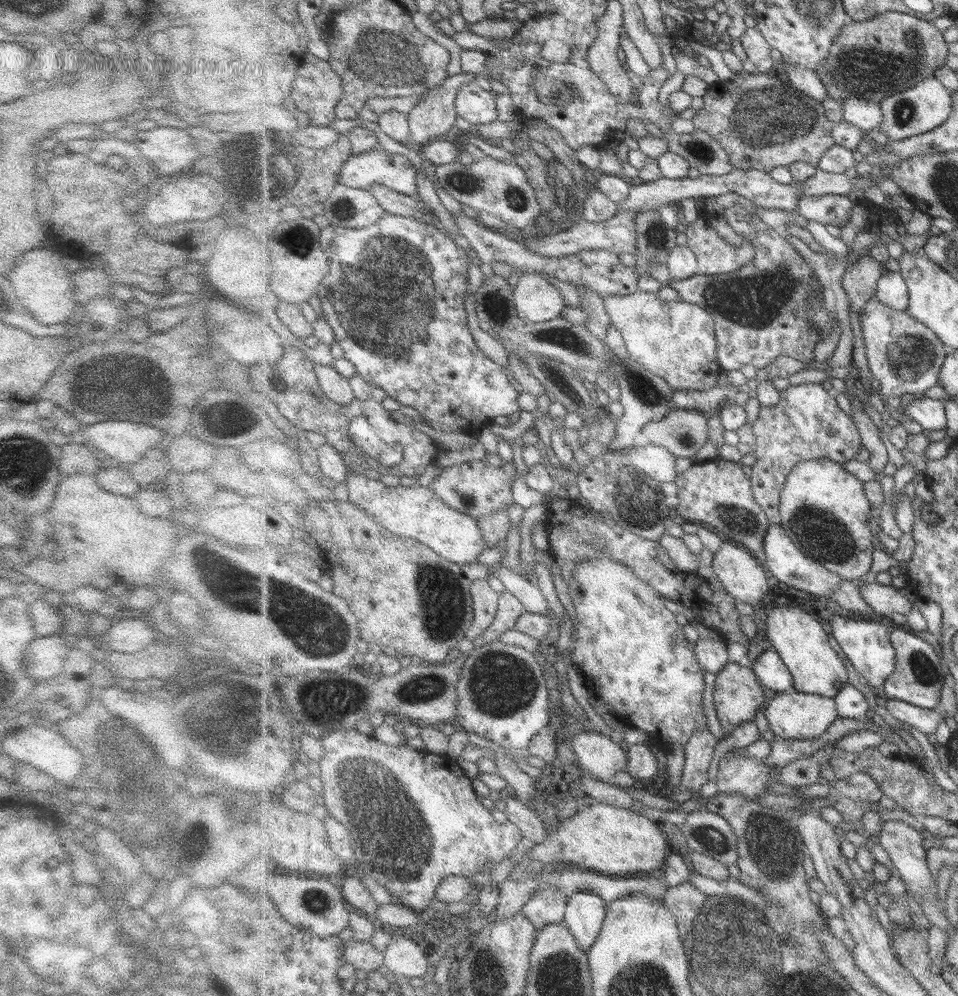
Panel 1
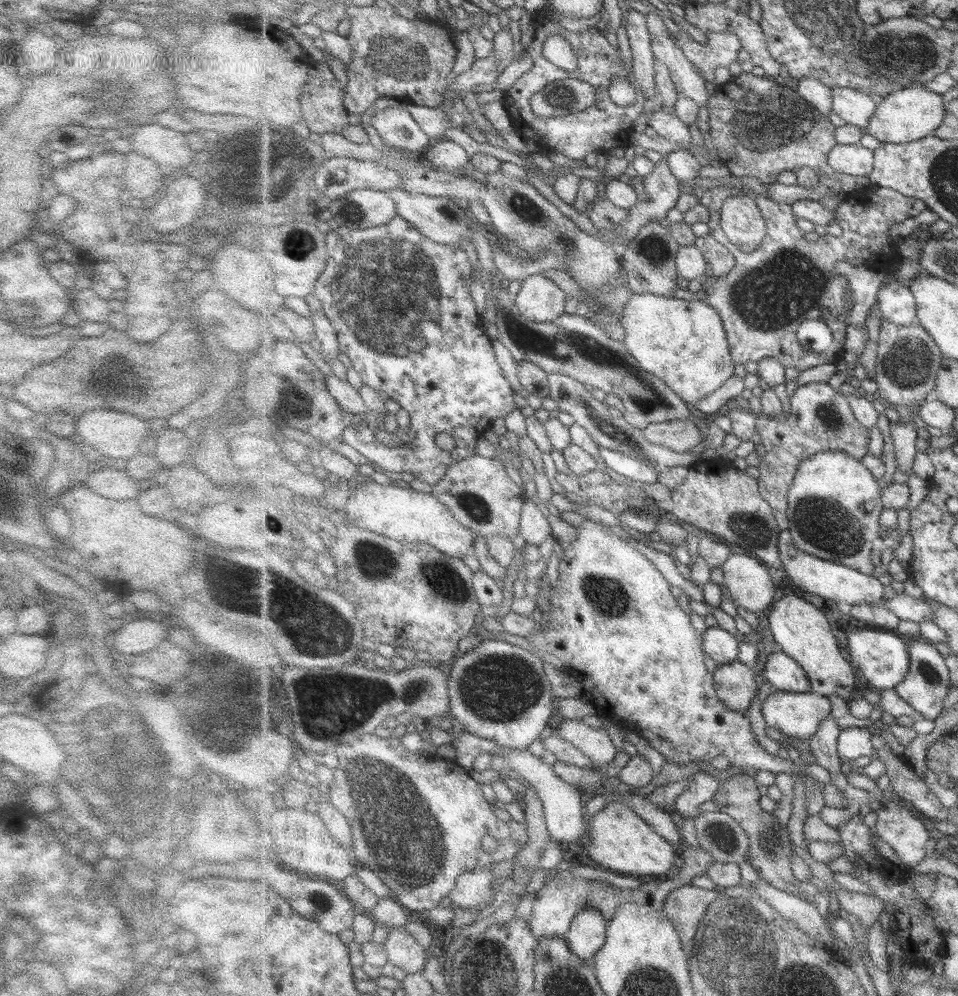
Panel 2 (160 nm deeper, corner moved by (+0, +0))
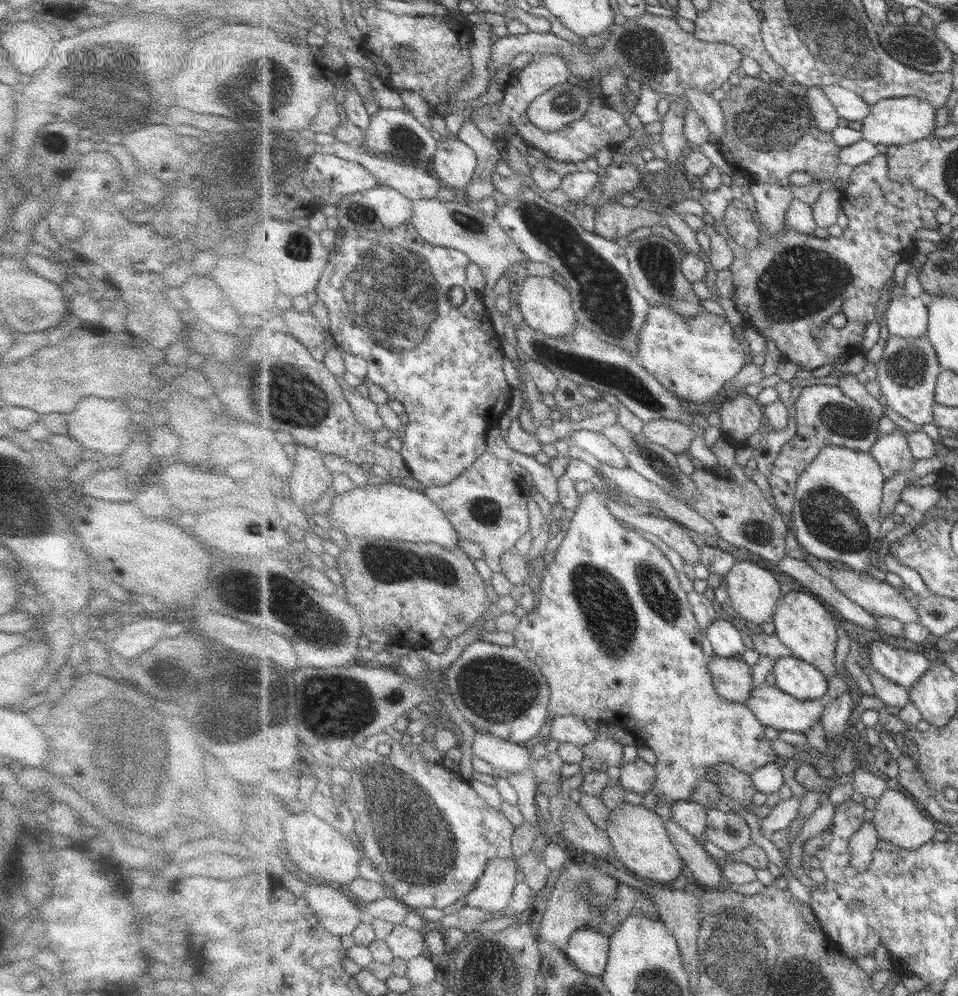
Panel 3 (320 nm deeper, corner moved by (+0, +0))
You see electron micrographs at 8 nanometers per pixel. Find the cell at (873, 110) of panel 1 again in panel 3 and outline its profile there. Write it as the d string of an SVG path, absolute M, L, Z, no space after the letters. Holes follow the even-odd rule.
M836 84L821 85L820 87L841 117L862 122L869 114L870 105L856 92Z

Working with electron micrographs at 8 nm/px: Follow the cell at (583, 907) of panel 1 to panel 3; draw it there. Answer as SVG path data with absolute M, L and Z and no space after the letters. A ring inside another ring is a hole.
M586 926L572 934L565 953L581 972L603 977L608 968L610 937Z

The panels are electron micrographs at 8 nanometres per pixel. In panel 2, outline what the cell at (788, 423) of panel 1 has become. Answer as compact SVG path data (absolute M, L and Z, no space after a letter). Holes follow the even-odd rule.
M814 383L799 387L787 401L787 411L781 418L771 418L761 414L757 421L757 434L761 438L761 446L765 448L765 456L758 466L760 475L757 478L763 498L772 506L778 525L782 530L791 526L789 520L789 491L802 462L815 454L825 451L845 451L853 458L862 459L870 448L870 430L856 417L847 396L833 390L830 384Z

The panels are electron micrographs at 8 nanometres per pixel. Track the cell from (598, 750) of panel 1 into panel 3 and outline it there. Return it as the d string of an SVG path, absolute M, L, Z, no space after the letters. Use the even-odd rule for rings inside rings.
M573 715L554 717L547 727L547 732L550 738L558 743L567 742L581 747L600 738L600 735L593 732L583 719Z

